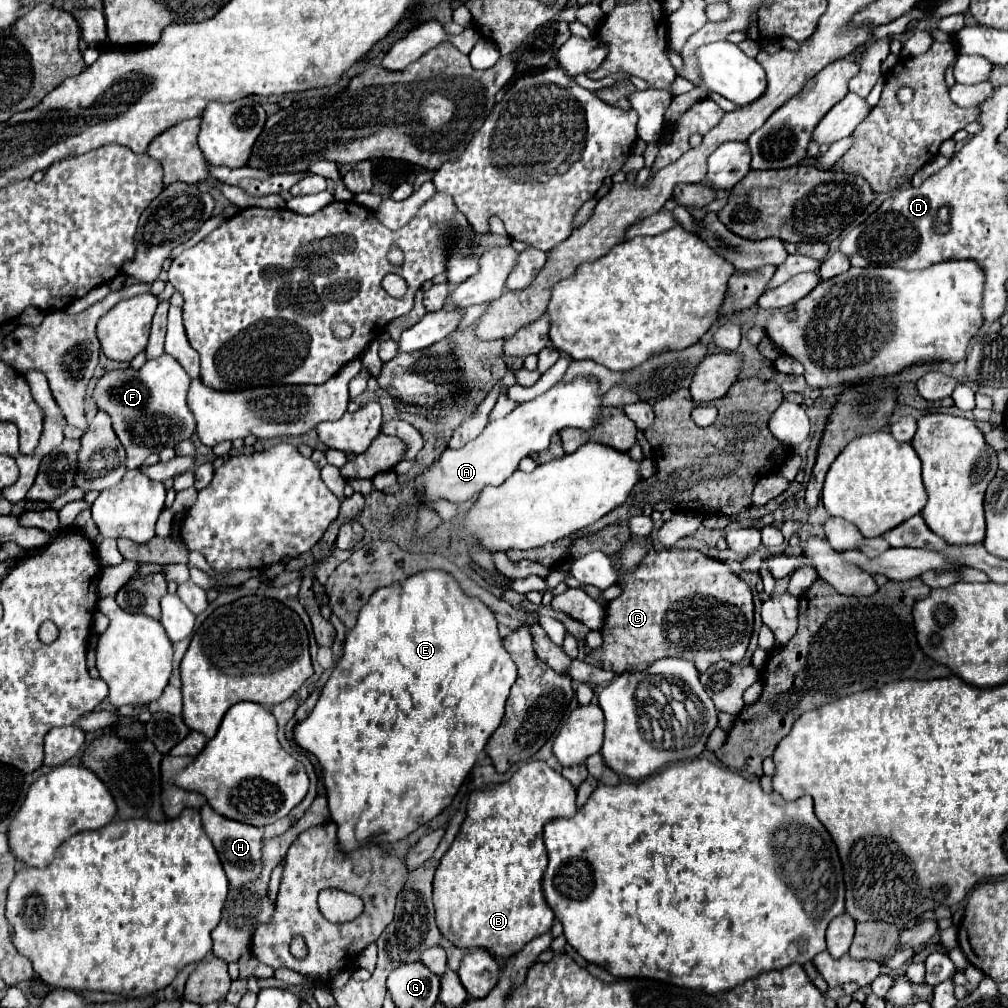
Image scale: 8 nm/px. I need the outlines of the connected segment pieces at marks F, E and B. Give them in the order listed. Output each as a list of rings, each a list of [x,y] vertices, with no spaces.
[[[167,353],[147,361],[139,371],[109,371],[99,379],[93,391],[93,401],[99,409],[111,415],[115,433],[127,451],[127,469],[139,469],[151,453],[175,447],[179,441],[189,439],[195,433],[195,417],[187,407],[189,383],[191,377],[179,361]]]
[[[423,571],[419,575],[413,575],[405,579],[399,587],[385,587],[375,591],[367,605],[363,605],[363,611],[359,613],[357,625],[349,631],[345,639],[345,651],[339,659],[335,671],[331,673],[327,685],[323,687],[323,693],[313,707],[313,711],[307,715],[305,721],[297,723],[293,729],[293,739],[299,747],[313,753],[323,769],[323,781],[327,791],[327,803],[331,819],[337,823],[337,847],[343,853],[353,853],[353,843],[395,843],[405,839],[409,833],[419,829],[421,825],[429,823],[433,817],[437,817],[457,795],[459,787],[463,785],[467,773],[473,769],[473,765],[485,755],[485,743],[491,737],[491,733],[499,727],[503,715],[505,715],[505,701],[509,697],[509,689],[517,679],[517,667],[511,661],[511,655],[507,655],[503,641],[497,631],[497,621],[493,611],[481,603],[479,599],[467,597],[459,587],[457,581],[443,571]]]
[[[545,761],[525,763],[509,781],[473,791],[461,831],[443,855],[433,879],[433,905],[439,931],[459,949],[483,947],[497,957],[511,957],[531,939],[547,933],[555,915],[545,903],[541,889],[541,879],[547,869],[543,827],[547,821],[571,817],[575,811],[575,787]]]

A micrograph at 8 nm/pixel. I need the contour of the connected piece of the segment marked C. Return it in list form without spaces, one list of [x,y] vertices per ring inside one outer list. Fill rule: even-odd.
[[[631,537],[629,543],[643,543],[647,553],[633,571],[619,575],[617,585],[621,587],[621,595],[605,607],[605,622],[600,631],[603,643],[592,650],[591,656],[604,669],[615,671],[617,675],[625,671],[643,671],[663,657],[691,661],[699,673],[705,673],[721,659],[739,663],[753,633],[753,597],[749,585],[735,577],[725,563],[695,549],[655,549],[649,537]]]

